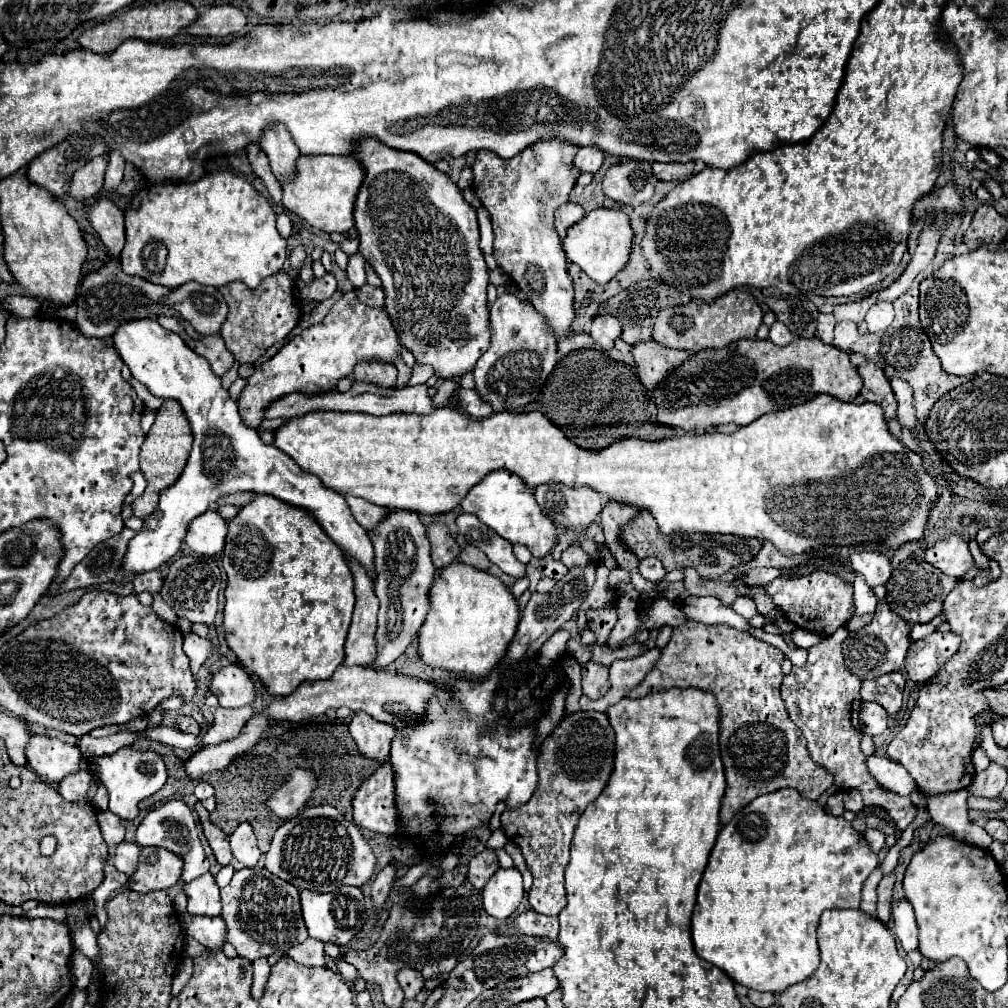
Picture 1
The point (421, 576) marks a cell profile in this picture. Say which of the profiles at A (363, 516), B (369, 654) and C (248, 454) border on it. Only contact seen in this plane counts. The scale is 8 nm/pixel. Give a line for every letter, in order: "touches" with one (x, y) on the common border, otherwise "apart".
A: touches (380, 523)
B: touches (376, 624)
C: touches (374, 558)

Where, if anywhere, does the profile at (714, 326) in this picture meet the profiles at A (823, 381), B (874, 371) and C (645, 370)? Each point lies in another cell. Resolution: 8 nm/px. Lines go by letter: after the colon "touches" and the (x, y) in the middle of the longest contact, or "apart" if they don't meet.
A: touches (724, 346)
B: apart
C: touches (671, 347)

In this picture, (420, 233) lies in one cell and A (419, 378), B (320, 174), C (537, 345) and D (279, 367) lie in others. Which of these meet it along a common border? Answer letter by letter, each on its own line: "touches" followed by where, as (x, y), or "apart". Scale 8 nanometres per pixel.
A: touches (426, 365)
B: touches (359, 190)
C: touches (490, 339)
D: touches (392, 325)

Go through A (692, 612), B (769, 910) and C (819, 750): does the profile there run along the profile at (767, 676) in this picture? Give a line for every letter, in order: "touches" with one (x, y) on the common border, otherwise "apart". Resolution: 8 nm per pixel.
A: touches (721, 623)
B: touches (770, 793)
C: touches (802, 734)

